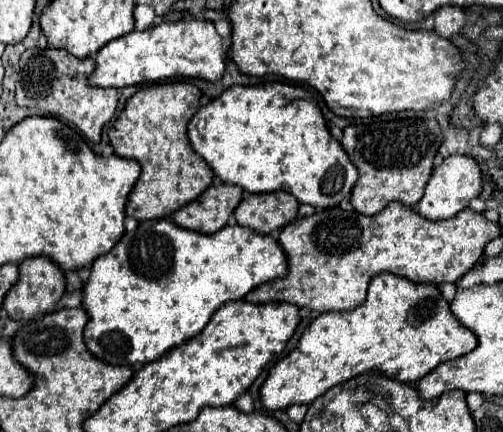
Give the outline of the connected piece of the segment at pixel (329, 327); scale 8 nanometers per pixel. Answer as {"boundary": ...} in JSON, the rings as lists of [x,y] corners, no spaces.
{"boundary":[[[380,274],[372,278],[364,304],[352,312],[320,314],[304,330],[298,346],[270,370],[260,388],[260,402],[266,410],[312,404],[330,388],[364,372],[380,372],[396,382],[414,384],[438,364],[472,352],[476,344],[476,336],[452,316],[436,286]]]}

